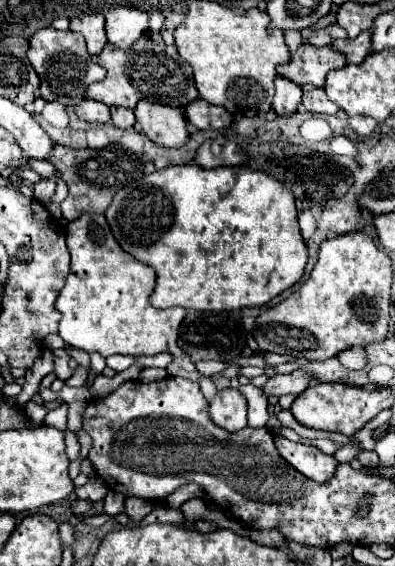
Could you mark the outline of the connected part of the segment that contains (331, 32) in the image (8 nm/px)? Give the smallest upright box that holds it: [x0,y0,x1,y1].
[300,25,346,47]

